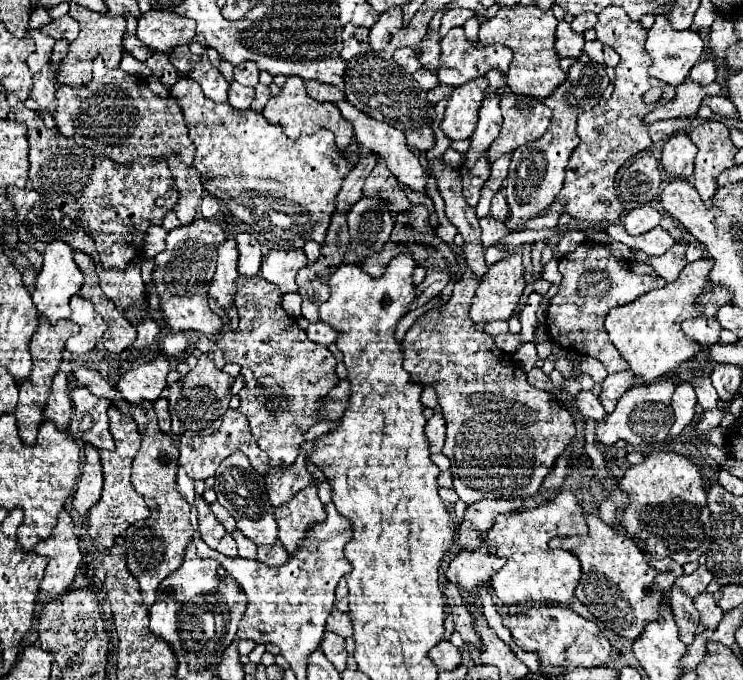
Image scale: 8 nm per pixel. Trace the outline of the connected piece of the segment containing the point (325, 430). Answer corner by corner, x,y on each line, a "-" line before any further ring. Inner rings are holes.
337,420
315,424
315,426
305,434
305,438
311,440
311,438
315,438
315,436
325,436
325,434
329,434
329,430
337,430

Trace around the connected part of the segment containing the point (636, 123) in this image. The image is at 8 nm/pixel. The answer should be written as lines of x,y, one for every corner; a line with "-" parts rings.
617,6
605,8
599,14
595,32
597,32
597,40
613,46
615,52
621,56
621,62
615,68
615,82
613,82
615,90
609,100
601,100
595,108
579,116
577,134
581,142
569,158
565,170
567,172
565,186
561,188
559,198
567,198
567,212
573,218
615,224
621,220
623,214
623,204
615,196
615,174
631,156
647,150
653,144
647,132
649,126
643,122
643,118
649,112
653,112
657,104
645,104
643,94
649,88
659,86
663,90
663,98
659,102
667,104
669,100
675,98
675,88
649,76
649,54
645,50
647,30
643,30
639,22
631,22
625,10

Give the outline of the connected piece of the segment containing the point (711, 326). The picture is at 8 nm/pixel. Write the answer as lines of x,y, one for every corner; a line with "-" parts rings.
699,316
699,318
693,318
693,320
685,320
681,324
681,328
689,338
699,342
701,346
713,346
713,344
719,342
721,326
719,326
719,322
715,318

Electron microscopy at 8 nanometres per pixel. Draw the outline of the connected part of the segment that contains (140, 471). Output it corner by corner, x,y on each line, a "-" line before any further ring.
139,402
131,406
131,416
139,426
139,434
143,436
141,448
133,458
133,488
143,494
145,502
151,508
151,518
145,522
135,522
125,534
127,548
127,566
131,574
141,584
141,596
147,608
153,606
157,598
157,586
165,576
175,572
183,562
183,550
193,538
193,528
189,522
189,504
177,490
177,444
171,434
165,434
157,426
157,414
153,410
153,402

